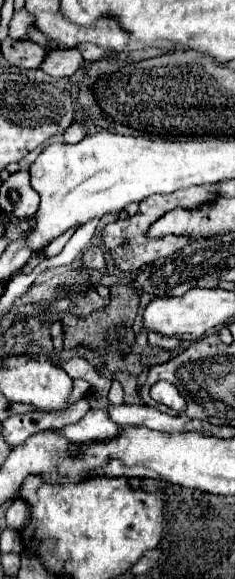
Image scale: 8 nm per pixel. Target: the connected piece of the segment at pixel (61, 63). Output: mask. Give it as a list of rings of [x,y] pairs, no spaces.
[[[69,49],[69,51],[51,51],[43,63],[43,71],[53,75],[53,77],[71,77],[81,65],[83,65],[83,55],[79,49]]]

